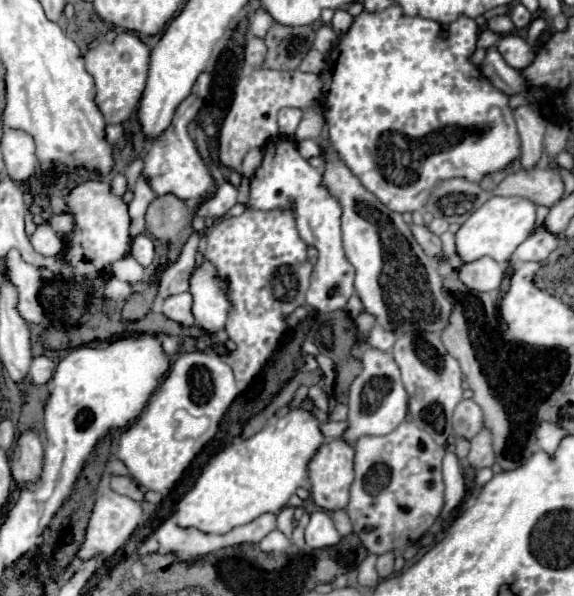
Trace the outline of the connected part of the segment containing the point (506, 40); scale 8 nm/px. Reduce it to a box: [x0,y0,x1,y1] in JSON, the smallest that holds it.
[498,35,536,71]

